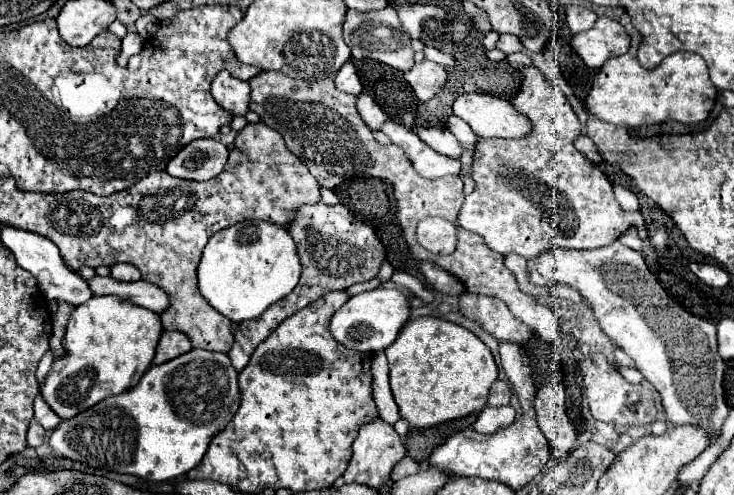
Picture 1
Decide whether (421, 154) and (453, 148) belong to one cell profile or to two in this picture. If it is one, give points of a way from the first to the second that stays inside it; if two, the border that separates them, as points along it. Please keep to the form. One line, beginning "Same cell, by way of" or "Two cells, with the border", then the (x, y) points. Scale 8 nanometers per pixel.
Two cells, with the border (414, 130), (419, 139), (422, 139), (423, 143), (426, 143), (432, 150), (447, 157), (460, 159)

